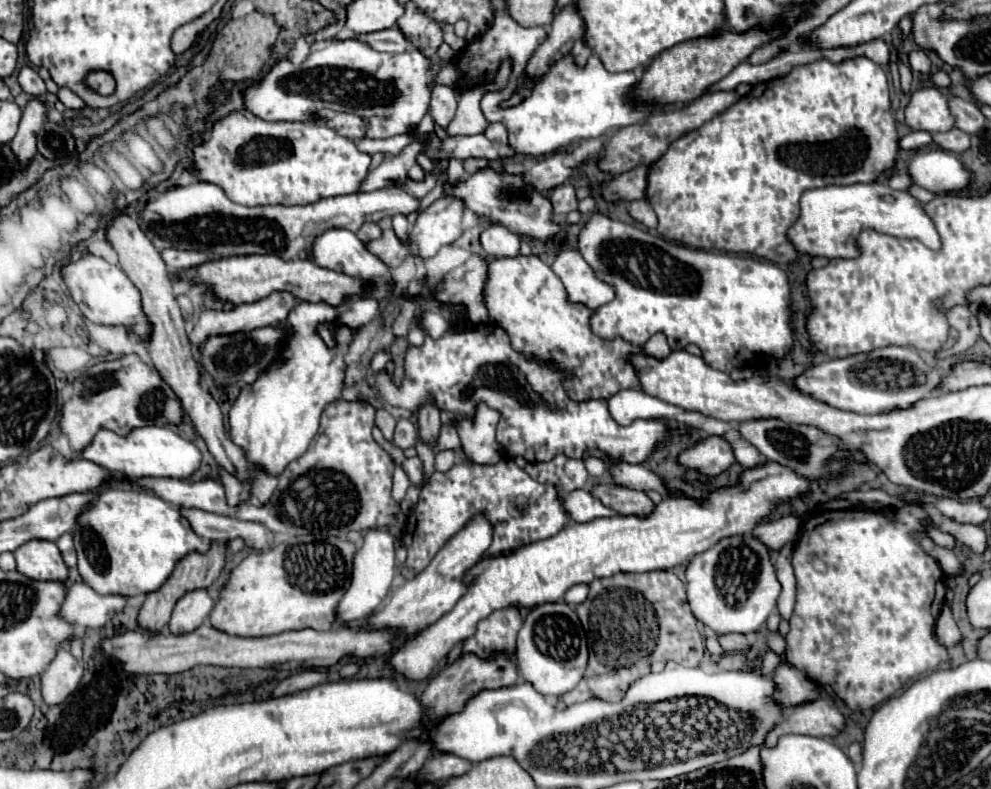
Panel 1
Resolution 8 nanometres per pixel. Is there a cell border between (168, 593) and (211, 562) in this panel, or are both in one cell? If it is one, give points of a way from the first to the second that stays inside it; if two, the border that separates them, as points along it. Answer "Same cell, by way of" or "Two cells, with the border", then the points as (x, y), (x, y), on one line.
Same cell, by way of (192, 578)

